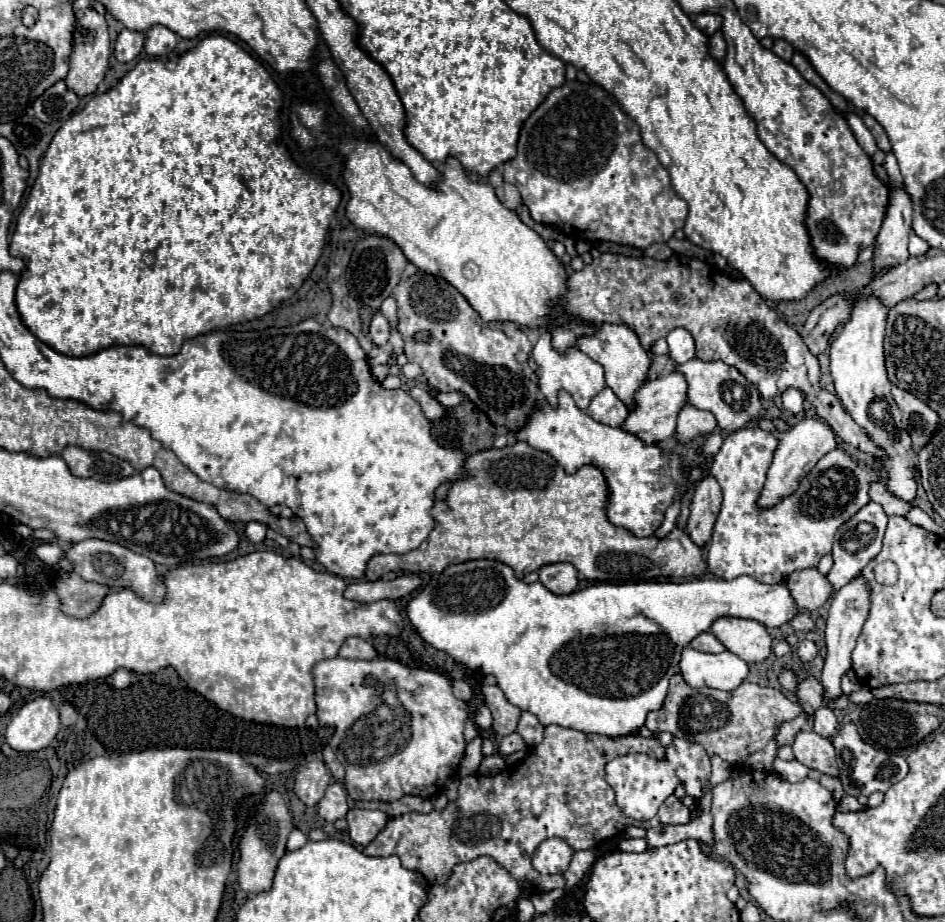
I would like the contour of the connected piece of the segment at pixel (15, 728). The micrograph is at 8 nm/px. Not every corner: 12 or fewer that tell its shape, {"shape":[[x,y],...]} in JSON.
{"shape":[[50,697],[20,707],[6,727],[16,751],[48,747],[60,729]]}

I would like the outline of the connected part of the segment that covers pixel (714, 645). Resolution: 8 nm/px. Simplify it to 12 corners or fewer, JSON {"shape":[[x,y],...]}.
{"shape":[[710,631],[690,641],[696,651],[718,653],[726,649]]}

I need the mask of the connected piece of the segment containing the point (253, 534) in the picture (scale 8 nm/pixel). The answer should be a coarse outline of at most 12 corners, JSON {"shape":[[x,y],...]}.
{"shape":[[258,522],[245,526],[245,536],[252,543],[266,538],[267,526]]}

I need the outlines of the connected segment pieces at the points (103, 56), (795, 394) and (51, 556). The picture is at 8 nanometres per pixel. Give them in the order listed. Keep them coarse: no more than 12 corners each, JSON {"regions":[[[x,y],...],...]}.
{"regions":[[[104,15],[76,17],[66,85],[90,95],[108,71]],[[798,389],[782,391],[784,409],[800,413],[804,399]],[[40,543],[38,555],[46,565],[56,565],[62,551],[56,543]]]}

